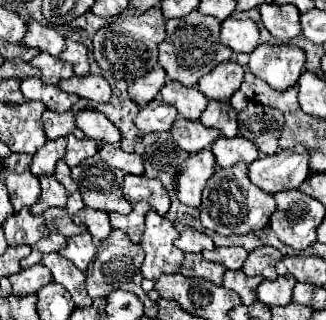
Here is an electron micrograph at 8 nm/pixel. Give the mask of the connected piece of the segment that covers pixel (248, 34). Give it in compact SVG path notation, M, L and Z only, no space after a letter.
M230 16L226 22L222 22L220 40L234 52L250 54L260 44L258 38L260 38L260 32L254 20L238 20Z

